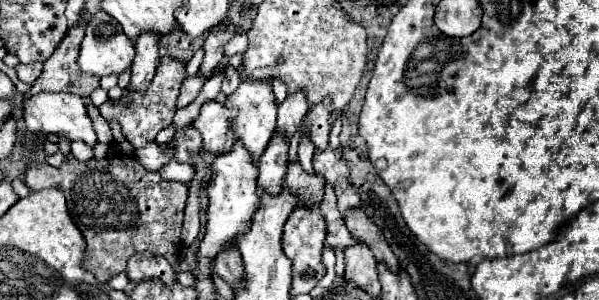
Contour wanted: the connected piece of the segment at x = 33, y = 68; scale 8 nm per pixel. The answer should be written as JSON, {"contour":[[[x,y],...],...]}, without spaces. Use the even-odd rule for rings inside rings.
{"contour":[[[28,63],[28,65],[18,65],[16,67],[16,73],[18,73],[18,79],[24,81],[24,83],[34,83],[40,73],[42,73],[42,63]]]}

